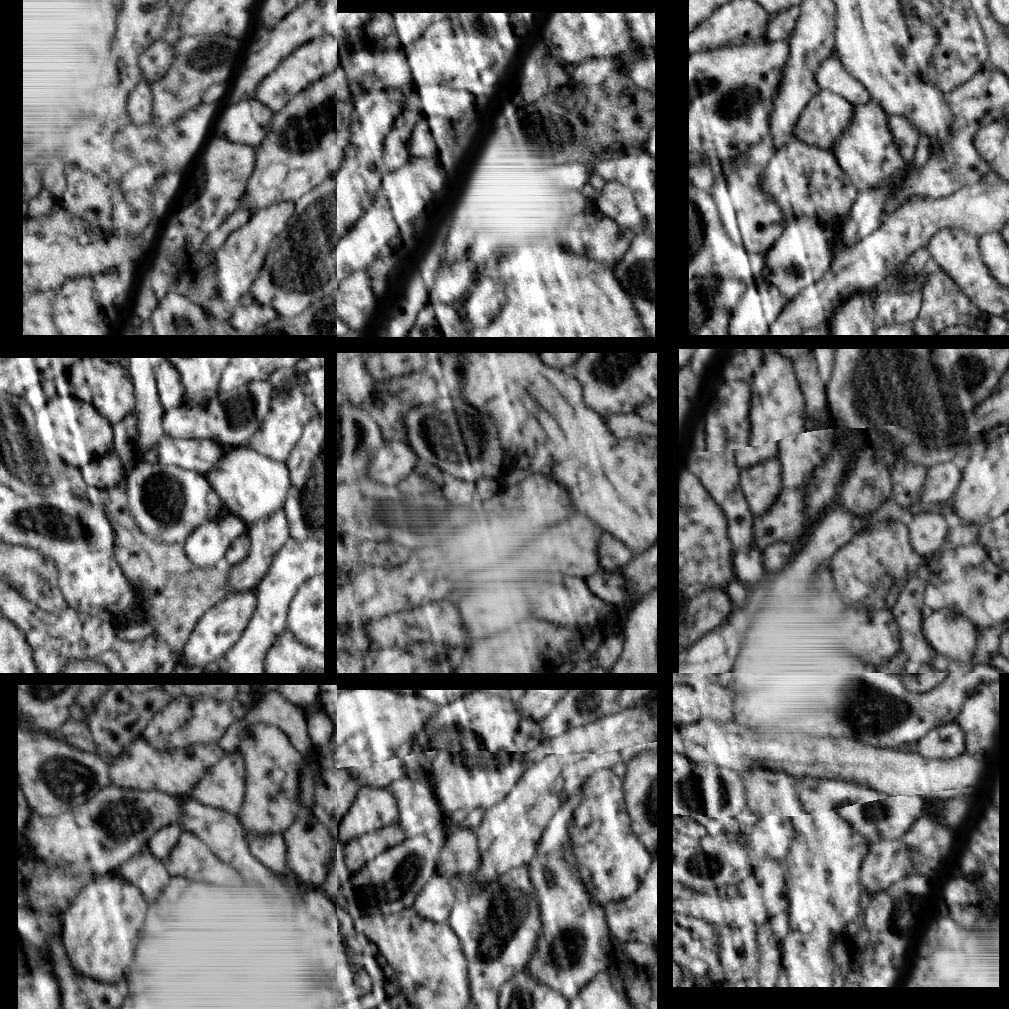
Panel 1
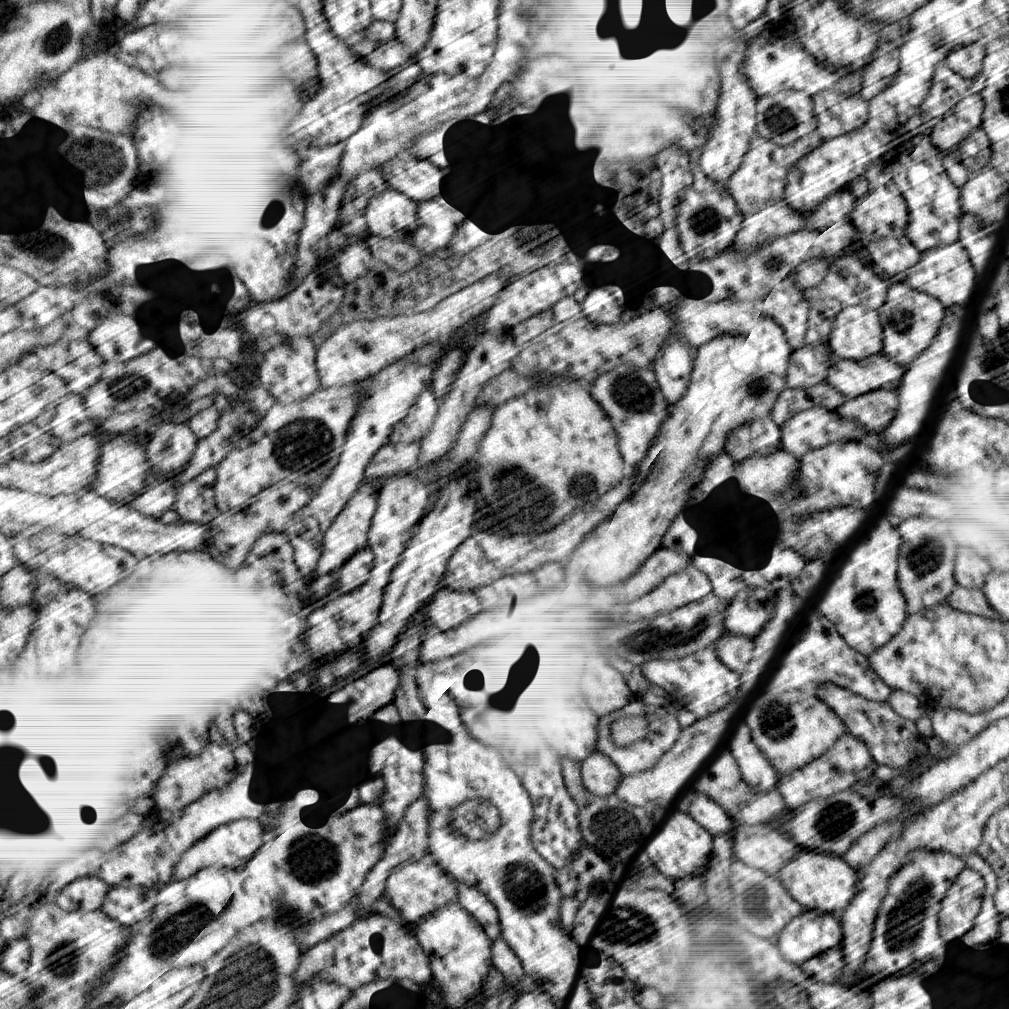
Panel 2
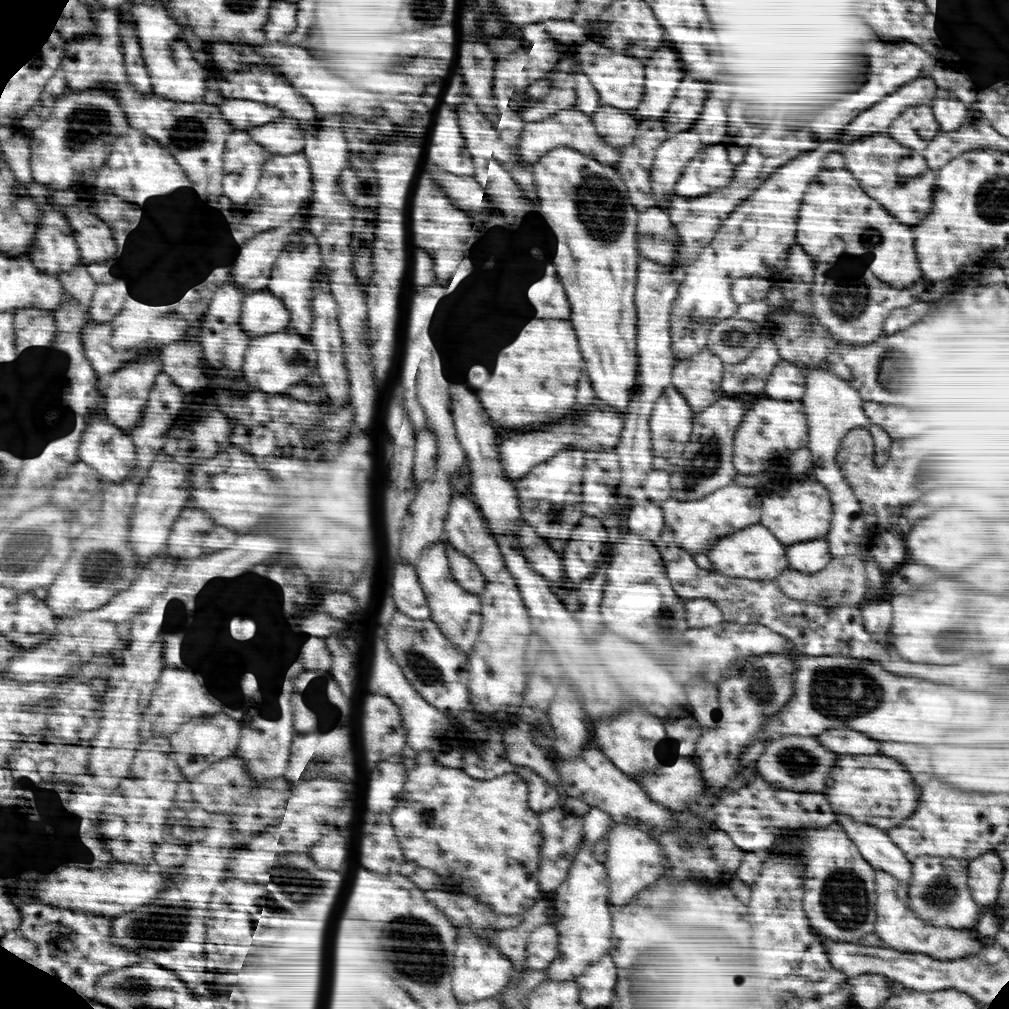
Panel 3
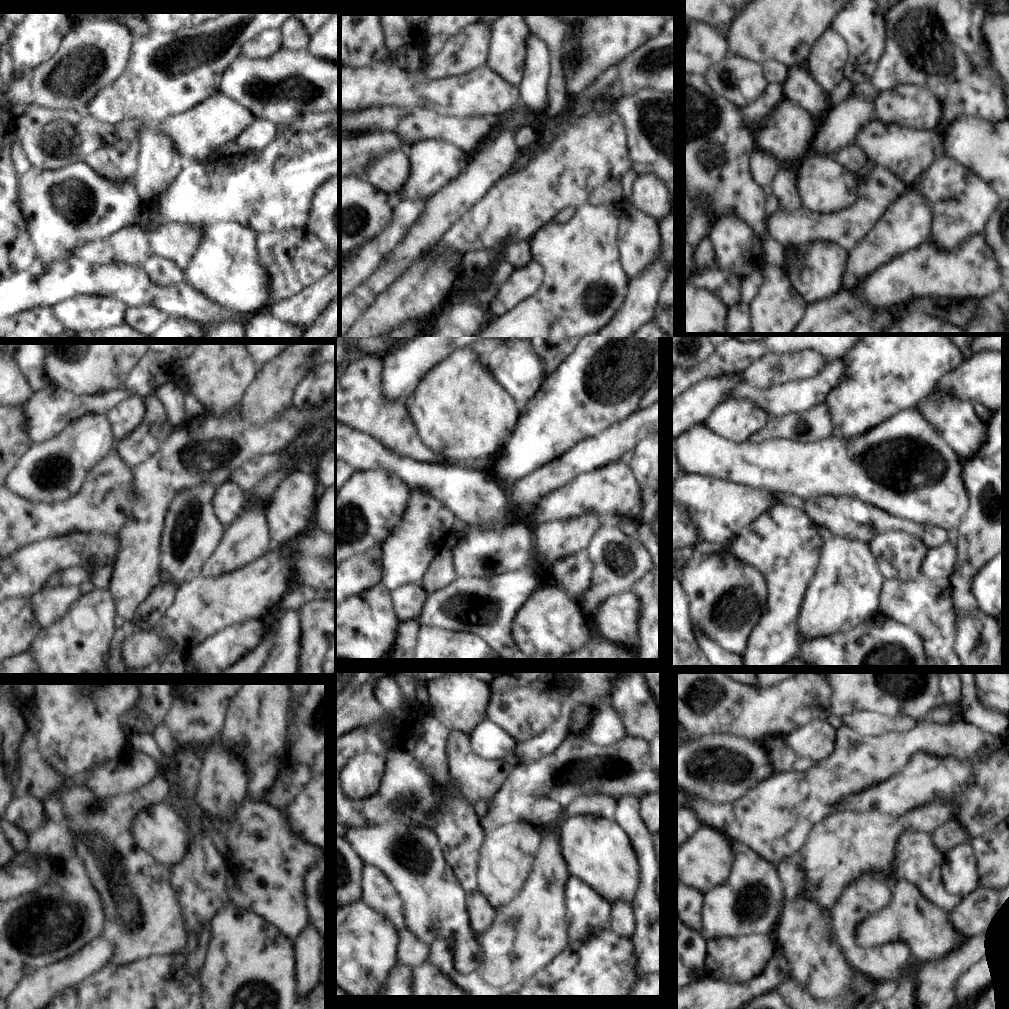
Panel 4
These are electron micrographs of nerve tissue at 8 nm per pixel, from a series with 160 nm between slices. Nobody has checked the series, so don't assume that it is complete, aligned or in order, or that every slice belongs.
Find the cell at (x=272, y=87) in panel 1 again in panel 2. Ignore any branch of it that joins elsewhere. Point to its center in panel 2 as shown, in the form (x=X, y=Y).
(x=232, y=847)

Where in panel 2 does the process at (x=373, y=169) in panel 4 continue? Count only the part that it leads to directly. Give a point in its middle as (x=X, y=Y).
(x=420, y=180)

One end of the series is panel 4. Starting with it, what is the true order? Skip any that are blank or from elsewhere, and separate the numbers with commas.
4, 3, 2, 1

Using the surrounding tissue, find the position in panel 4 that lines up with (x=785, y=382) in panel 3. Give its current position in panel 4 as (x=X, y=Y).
(x=604, y=612)

